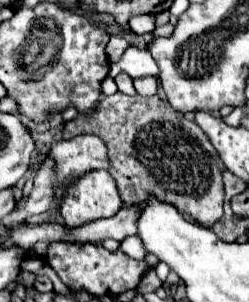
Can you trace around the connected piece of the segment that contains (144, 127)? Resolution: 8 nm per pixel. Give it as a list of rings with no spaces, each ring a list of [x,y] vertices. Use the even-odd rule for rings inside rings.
[[[118,91],[112,97],[104,97],[98,103],[96,111],[90,111],[86,117],[76,115],[72,121],[64,125],[64,139],[72,139],[84,133],[98,135],[106,143],[108,159],[110,159],[108,171],[116,181],[116,187],[120,191],[120,199],[124,201],[124,205],[140,201],[144,193],[154,193],[160,201],[176,205],[182,213],[188,213],[194,221],[198,221],[204,227],[212,227],[222,217],[222,201],[224,201],[222,171],[226,167],[220,161],[206,133],[194,121],[184,119],[182,113],[172,109],[168,101],[162,101],[158,95],[152,95],[152,97],[132,95],[130,97]]]

